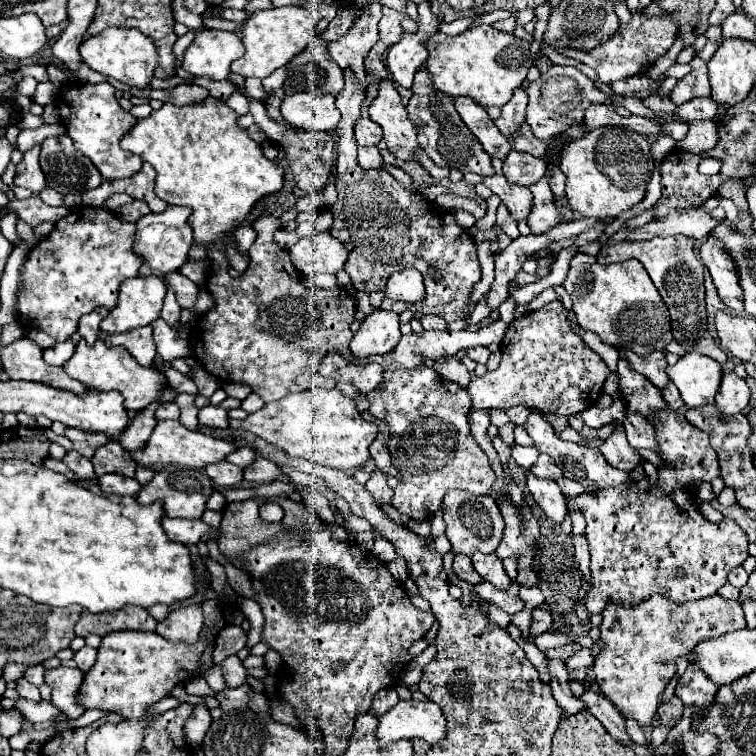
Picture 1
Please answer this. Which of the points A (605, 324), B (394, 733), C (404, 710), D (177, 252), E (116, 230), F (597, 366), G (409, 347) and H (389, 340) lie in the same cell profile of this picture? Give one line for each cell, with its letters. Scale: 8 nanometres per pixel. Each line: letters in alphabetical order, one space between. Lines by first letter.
A
B C
D
E
F
G
H

